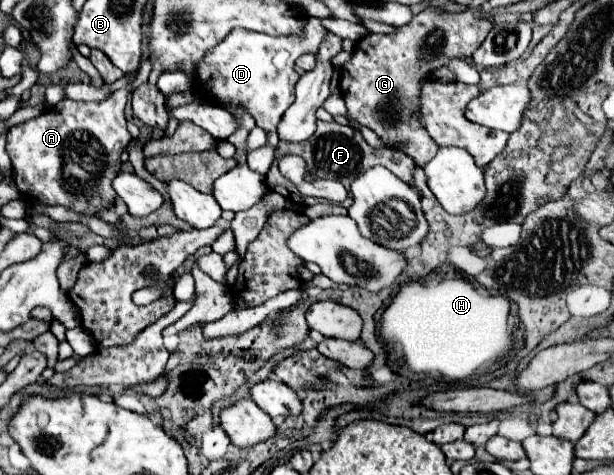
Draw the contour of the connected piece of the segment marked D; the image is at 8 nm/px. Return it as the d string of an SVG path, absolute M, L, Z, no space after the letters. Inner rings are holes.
M308 18L302 40L296 36L268 36L246 28L234 28L212 52L206 52L204 60L200 60L198 86L206 96L216 98L218 106L226 110L240 106L254 118L256 126L274 132L282 114L294 100L294 86L300 78L294 70L294 62L306 50L318 50L324 36L326 28L322 28L318 18Z

